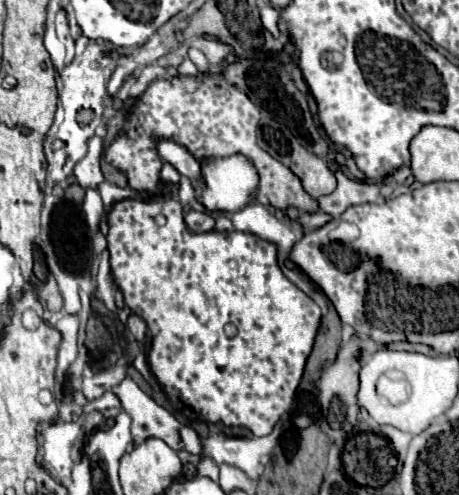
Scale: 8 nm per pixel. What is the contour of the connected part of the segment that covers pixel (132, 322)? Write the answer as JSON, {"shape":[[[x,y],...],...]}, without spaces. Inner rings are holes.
{"shape":[[[132,313],[132,315],[128,317],[126,325],[128,325],[130,333],[132,333],[138,341],[142,341],[142,339],[144,339],[144,335],[146,335],[146,323],[144,323],[138,315],[134,315],[134,313]]]}

